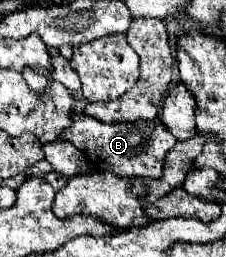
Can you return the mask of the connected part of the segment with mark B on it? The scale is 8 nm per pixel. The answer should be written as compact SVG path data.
M71 113L71 127L63 129L61 139L67 139L77 149L81 149L89 161L93 161L99 169L111 171L119 177L151 177L157 179L163 171L165 153L175 145L175 137L157 121L135 121L135 123L103 123L95 117L87 117L83 113Z

